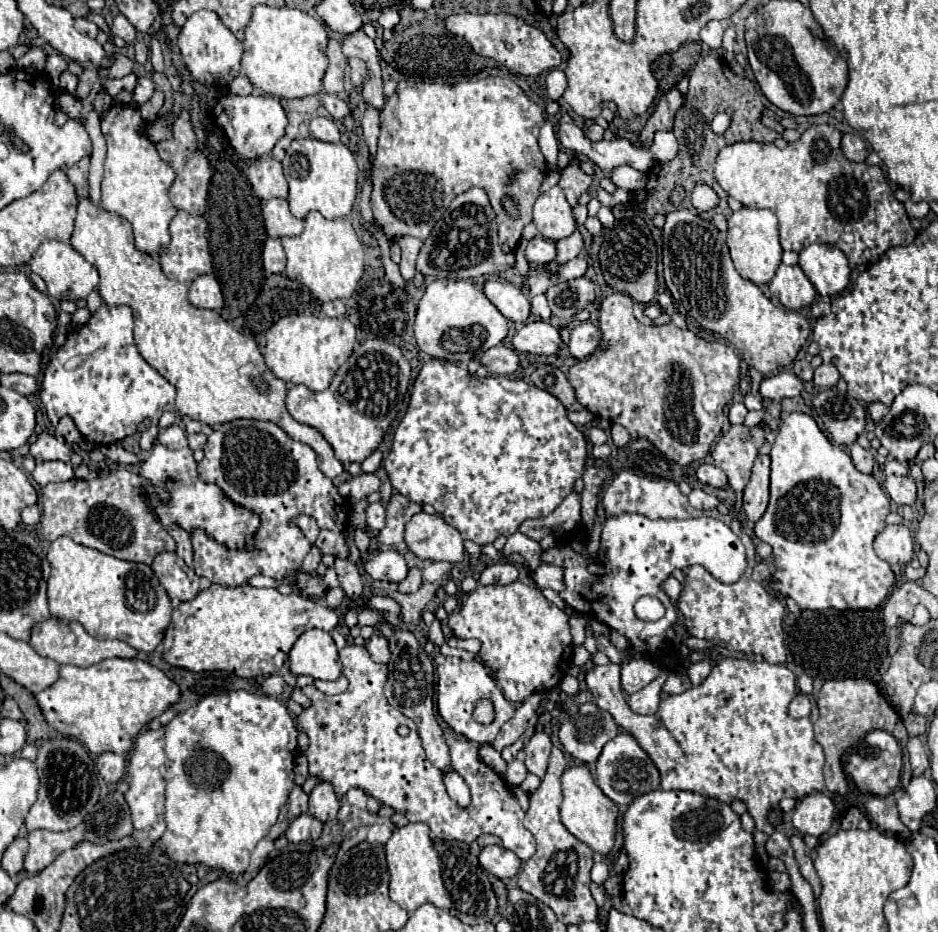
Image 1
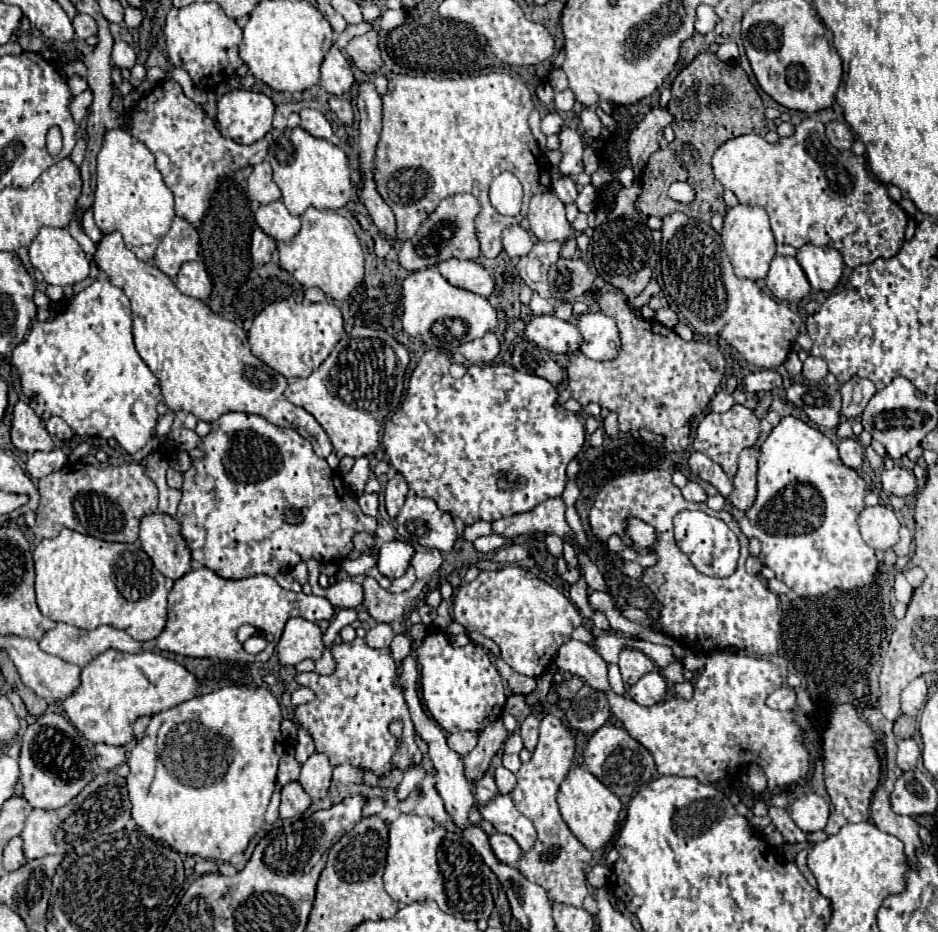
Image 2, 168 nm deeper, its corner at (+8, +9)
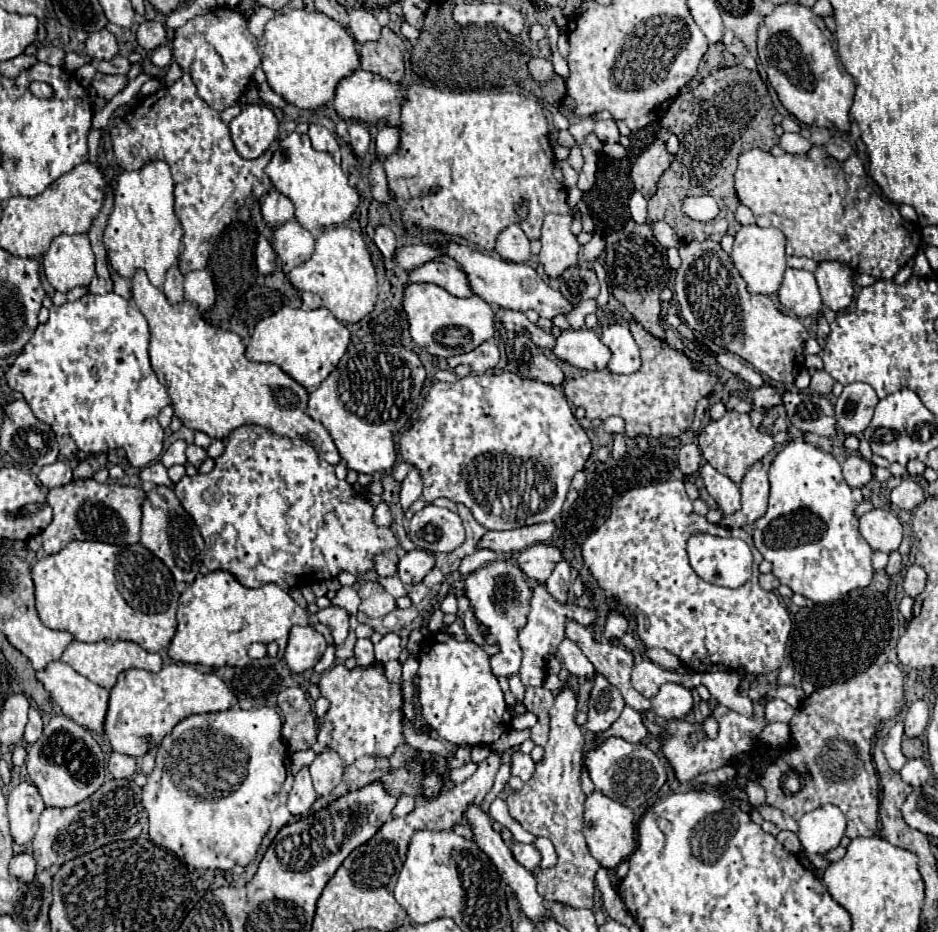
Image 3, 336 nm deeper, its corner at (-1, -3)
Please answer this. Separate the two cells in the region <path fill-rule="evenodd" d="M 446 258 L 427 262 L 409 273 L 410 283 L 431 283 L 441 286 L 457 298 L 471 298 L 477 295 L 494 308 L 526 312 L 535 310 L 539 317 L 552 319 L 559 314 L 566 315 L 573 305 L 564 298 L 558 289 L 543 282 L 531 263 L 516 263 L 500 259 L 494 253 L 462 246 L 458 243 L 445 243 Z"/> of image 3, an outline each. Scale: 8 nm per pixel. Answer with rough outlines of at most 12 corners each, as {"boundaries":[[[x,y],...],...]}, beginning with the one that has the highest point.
{"boundaries":[[[445,243],[474,295],[552,319],[573,305],[531,263]],[[448,256],[409,273],[410,283],[437,284],[457,298],[474,295],[469,276]]]}

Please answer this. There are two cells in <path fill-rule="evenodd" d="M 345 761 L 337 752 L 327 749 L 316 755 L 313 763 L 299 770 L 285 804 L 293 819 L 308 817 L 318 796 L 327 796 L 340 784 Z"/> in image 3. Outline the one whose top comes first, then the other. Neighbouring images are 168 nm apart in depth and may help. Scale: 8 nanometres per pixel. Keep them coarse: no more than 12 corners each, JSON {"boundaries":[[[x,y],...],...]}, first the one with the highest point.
{"boundaries":[[[331,749],[308,768],[318,796],[340,784],[345,761]],[[299,770],[284,801],[291,818],[308,817],[318,794]]]}

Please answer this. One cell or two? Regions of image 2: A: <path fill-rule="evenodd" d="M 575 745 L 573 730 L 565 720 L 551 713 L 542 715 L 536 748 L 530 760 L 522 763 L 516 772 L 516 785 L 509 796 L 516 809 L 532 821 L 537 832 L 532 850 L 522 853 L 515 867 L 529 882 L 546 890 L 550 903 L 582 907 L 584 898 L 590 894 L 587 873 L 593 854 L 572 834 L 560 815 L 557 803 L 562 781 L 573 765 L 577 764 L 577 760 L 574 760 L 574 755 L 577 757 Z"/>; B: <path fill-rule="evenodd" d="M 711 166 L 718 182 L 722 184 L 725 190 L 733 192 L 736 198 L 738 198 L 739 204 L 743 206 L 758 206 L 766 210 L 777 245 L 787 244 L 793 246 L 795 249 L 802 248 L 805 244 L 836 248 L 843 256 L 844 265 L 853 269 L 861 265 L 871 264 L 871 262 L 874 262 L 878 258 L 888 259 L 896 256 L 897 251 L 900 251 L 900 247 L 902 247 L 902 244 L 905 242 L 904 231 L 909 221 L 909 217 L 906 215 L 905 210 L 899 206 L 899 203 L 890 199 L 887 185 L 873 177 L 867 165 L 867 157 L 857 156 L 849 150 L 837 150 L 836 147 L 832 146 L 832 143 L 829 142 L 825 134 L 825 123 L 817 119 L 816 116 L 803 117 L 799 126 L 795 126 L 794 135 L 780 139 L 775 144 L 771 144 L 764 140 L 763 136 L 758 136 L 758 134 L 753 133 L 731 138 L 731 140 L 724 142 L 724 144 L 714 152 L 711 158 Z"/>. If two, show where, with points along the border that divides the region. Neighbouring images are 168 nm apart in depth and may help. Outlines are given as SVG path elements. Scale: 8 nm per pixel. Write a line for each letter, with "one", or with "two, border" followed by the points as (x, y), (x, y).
A: one
B: one

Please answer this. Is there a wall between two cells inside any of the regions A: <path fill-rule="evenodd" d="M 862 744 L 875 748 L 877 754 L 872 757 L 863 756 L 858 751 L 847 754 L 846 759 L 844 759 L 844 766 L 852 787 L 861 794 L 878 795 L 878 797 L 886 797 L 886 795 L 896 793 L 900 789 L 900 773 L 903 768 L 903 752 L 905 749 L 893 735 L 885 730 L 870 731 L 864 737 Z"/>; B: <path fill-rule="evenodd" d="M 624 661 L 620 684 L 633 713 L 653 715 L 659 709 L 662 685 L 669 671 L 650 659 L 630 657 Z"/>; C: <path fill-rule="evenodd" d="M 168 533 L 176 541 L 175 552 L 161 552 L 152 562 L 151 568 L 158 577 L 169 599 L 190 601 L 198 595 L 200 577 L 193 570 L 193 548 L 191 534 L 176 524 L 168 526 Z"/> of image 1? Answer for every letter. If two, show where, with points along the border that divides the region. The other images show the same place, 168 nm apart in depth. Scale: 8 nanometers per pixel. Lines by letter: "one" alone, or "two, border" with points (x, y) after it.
A: one
B: two, border (661, 668), (659, 675), (655, 679), (626, 695)
C: two, border (175, 552), (188, 567), (192, 568)

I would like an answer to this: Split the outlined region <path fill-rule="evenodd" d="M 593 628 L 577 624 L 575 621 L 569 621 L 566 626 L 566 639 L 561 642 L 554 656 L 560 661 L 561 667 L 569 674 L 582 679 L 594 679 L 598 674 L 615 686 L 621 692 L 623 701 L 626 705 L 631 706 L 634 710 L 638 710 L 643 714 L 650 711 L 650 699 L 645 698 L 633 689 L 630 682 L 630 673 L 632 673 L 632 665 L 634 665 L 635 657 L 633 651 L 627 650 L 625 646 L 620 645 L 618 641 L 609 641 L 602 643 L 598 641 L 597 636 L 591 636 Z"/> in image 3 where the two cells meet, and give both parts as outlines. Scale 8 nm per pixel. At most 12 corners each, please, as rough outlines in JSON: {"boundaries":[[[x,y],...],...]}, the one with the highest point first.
{"boundaries":[[[569,621],[566,639],[581,648],[595,670],[643,714],[650,699],[633,689],[633,651],[602,643],[593,628]],[[572,640],[561,642],[554,656],[580,680],[598,672]]]}

